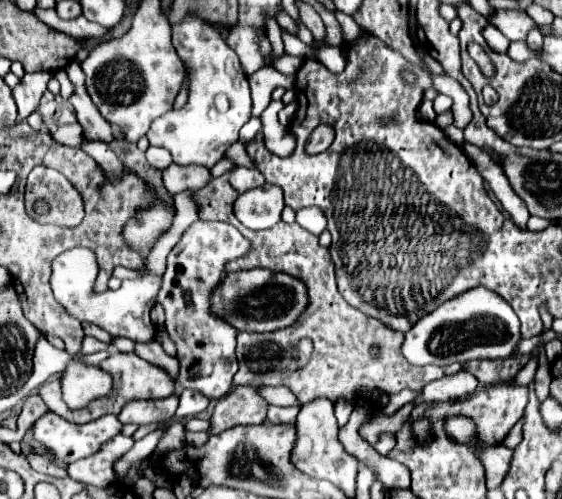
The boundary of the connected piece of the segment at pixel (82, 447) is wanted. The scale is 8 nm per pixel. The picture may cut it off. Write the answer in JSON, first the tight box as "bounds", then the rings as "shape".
{"bounds":[32,412,122,464],"shape":[[[46,412],[32,426],[32,436],[42,436],[42,446],[50,452],[58,452],[58,460],[64,460],[68,464],[80,458],[88,458],[90,454],[96,454],[102,448],[102,444],[110,442],[110,438],[114,438],[118,432],[122,432],[122,424],[118,422],[116,414],[100,416],[88,424],[72,424],[54,412]]]}

